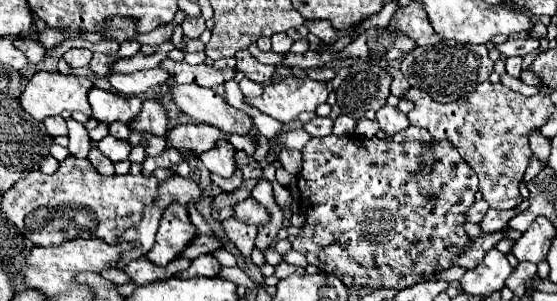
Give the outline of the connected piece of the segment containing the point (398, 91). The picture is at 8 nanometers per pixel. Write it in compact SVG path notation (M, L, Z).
M385 67L385 71L389 71L389 75L393 77L393 81L391 81L391 93L395 97L403 97L405 91L409 89L409 81L401 75L401 71L397 67Z

